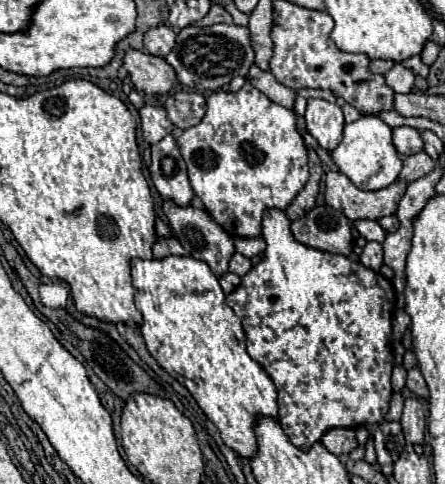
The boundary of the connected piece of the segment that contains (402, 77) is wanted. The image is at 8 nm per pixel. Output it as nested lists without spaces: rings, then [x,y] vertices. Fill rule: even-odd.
[[[396,63],[386,75],[384,75],[384,81],[386,85],[394,91],[394,93],[410,93],[414,91],[414,79],[416,75],[406,69],[402,63]]]

